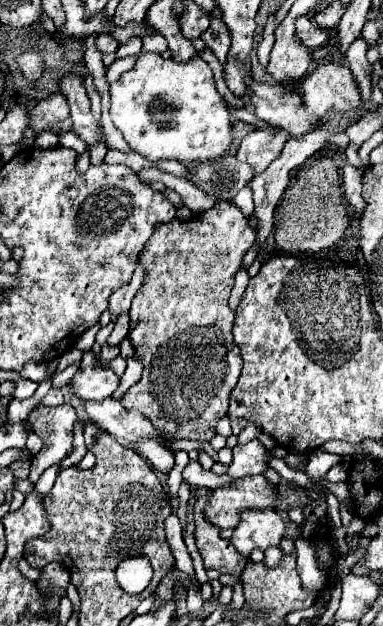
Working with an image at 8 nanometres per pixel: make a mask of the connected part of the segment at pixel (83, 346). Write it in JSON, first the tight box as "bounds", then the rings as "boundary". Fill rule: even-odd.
{"bounds":[75,326,99,352],"boundary":[[[93,326],[93,328],[89,328],[87,332],[83,332],[83,334],[79,336],[79,340],[75,342],[75,348],[81,350],[81,352],[91,350],[93,344],[95,344],[95,334],[97,334],[97,332],[99,332],[99,326]]]}

